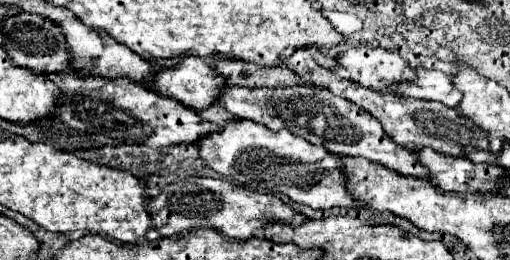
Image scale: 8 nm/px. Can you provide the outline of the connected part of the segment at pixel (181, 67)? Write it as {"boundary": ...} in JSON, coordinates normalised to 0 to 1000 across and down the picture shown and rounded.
{"boundary":[[[365,215],[365,223],[357,223],[357,238],[345,262],[329,262],[329,269],[306,277],[306,300],[298,300],[298,315],[286,315],[286,323],[294,338],[302,338],[314,369],[345,377],[361,408],[396,431],[396,423],[412,415],[427,385],[435,338],[443,331],[443,308],[439,308],[435,285],[427,285],[424,269],[416,269],[416,254],[408,246],[408,231],[384,223],[384,215]]]}

